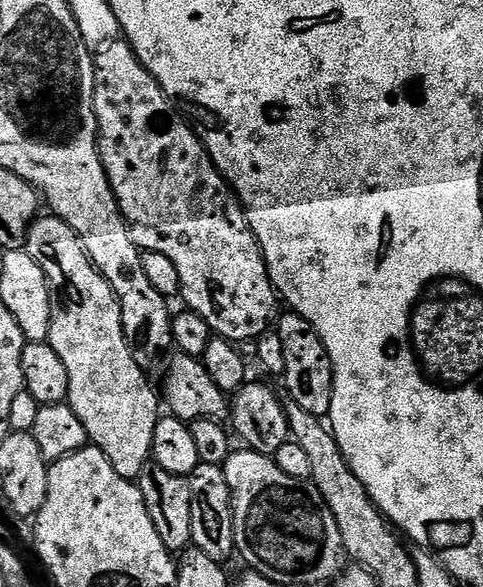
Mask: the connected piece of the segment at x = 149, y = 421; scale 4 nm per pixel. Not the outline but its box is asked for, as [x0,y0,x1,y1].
[24,216,160,480]

